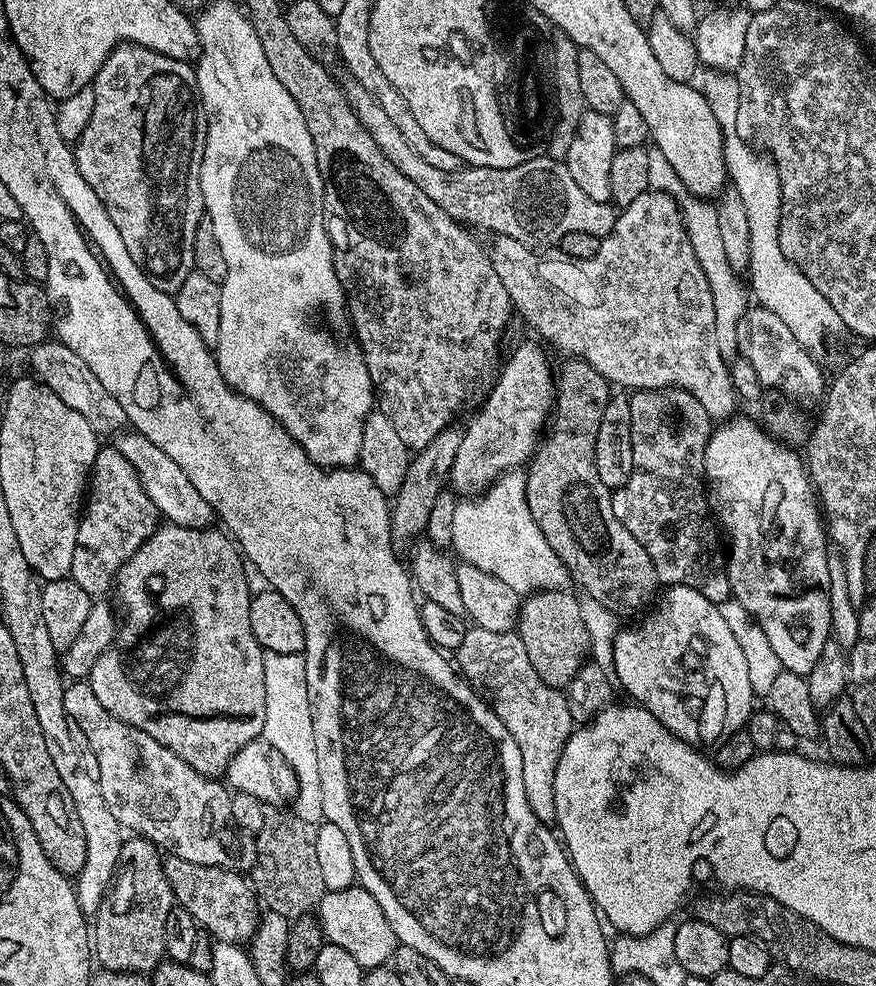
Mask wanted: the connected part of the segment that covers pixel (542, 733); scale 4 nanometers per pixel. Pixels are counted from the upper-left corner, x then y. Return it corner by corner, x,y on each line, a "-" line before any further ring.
469,627
466,638
462,638
462,646
454,649
454,664
472,689
488,701
489,708
504,723
506,730
510,730
514,742
518,742
518,750
522,750
522,784
526,786
526,800
537,818
551,825
556,818
554,776
562,750
574,731
567,695
559,688
546,686
546,682
538,678
538,670
530,666
526,646
522,646
515,631
495,632

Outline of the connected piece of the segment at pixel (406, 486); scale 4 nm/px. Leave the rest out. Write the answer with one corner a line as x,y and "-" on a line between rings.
450,426
430,442
430,446
419,449
409,459
406,478
402,486
396,491
394,503
390,509
392,518
392,539
397,545
419,541
427,530
427,519
430,510
433,509
434,498
437,498
441,488
445,487
446,481
451,477
454,466
454,454
458,454
458,446
462,443
463,431
456,426

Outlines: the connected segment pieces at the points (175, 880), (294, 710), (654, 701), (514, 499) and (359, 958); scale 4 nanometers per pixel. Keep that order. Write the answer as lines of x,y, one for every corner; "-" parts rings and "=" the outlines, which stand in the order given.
171,854
165,855
163,862
165,877
169,879
175,903
188,911
213,941
241,946
251,941
260,925
262,908
253,885
249,881
248,885
241,873
218,866
202,866
198,862
186,862
186,858
=
265,652
262,678
266,678
266,722
262,739
274,746
294,770
298,790
294,814
302,822
319,825
324,820
322,810
322,777
318,770
318,750
314,746
314,722
310,694
306,690
306,666
301,654
=
677,584
665,592
668,593
665,596
663,593
655,605
656,612
649,611
637,628
617,631
616,638
612,641
615,677
619,687
621,684
632,695
629,697
635,703
650,710
650,714
654,714
654,718
658,718
662,726
666,726
687,744
712,750
726,738
730,738
730,734
741,731
754,711
750,670
746,666
746,657
742,654
734,633
730,631
730,626
726,626
726,618
717,604
710,602
690,586
=
513,470
511,472
503,472
501,476
496,480
495,484
491,484
489,488
485,488
483,492
471,497
464,498
459,501
457,509
454,510
454,524
453,524
453,536
452,545
455,555
459,557
463,563
473,564
478,566
478,570
486,570
490,574
494,574
494,578
502,578
502,582
506,582
506,586
510,586
515,592
521,594
531,594
533,592
549,592
555,588
564,590
569,587
570,573
568,568
558,558
558,554
554,554
554,550
550,546
550,542
546,542
546,538
542,534
542,530
538,526
538,522
534,522
534,514
530,512
530,506
526,500
526,476
523,471
=
353,886
337,892
325,891
318,905
320,929
324,931
324,939
334,946
342,946
353,955
354,962
363,968
379,968
393,959
398,941
386,914
382,914
382,906
374,902
374,894
370,894
359,886

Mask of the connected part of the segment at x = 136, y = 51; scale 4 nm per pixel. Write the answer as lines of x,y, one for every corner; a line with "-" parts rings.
121,42
112,49
106,62
102,62
90,87
94,90
94,114
90,114
90,122
86,126
86,130
74,144
78,170
82,174
82,178
86,178
86,186
90,186
90,190
94,190
94,194
98,194
98,202
102,202
102,206
106,206
106,214
110,214
110,222
114,222
118,234
122,234
122,242
126,242
126,250
130,250
130,258
134,258
134,262
138,262
138,266
144,271
146,278
150,278
150,282
154,282
154,286
158,290
175,294
182,286
182,282
186,282
186,278
195,269
194,234
198,234
198,222
205,219
206,216
200,171
202,170
202,154
206,142
208,119
205,118
204,108
200,105
196,69
187,60
166,58
166,54
158,54
153,48

